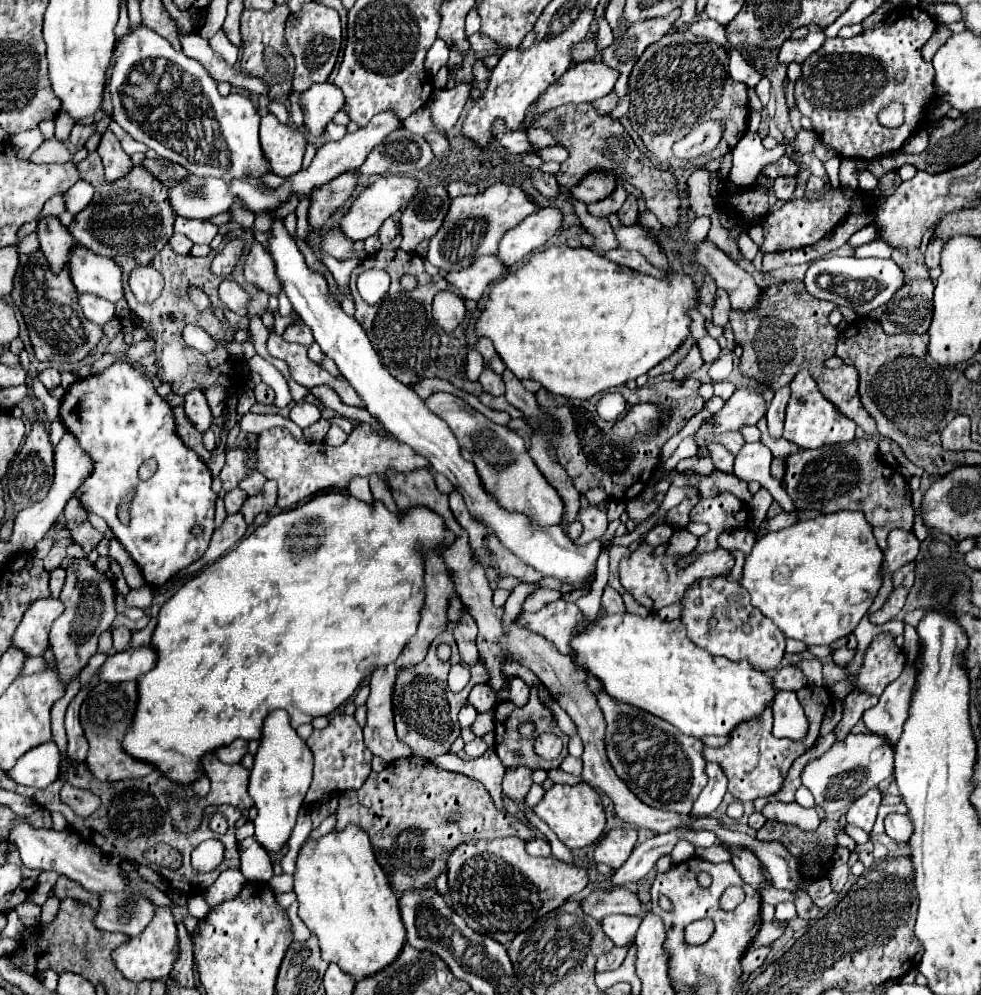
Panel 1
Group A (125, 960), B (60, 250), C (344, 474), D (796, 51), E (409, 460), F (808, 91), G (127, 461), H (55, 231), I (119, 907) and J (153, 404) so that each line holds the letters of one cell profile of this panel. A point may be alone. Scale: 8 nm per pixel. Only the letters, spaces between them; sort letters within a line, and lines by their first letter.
A
B H
C E
D
F
G J
I

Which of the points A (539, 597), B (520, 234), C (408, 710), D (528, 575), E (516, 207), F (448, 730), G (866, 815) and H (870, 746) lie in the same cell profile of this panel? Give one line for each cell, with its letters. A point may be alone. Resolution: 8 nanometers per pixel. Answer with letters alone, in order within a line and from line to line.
A
B
C F
D
E
G
H

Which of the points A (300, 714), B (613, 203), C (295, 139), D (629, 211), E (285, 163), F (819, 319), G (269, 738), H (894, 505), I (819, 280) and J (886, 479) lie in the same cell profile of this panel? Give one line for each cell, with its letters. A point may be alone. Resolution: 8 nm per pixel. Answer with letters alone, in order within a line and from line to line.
A
B
C E
D
F
G
H J
I

